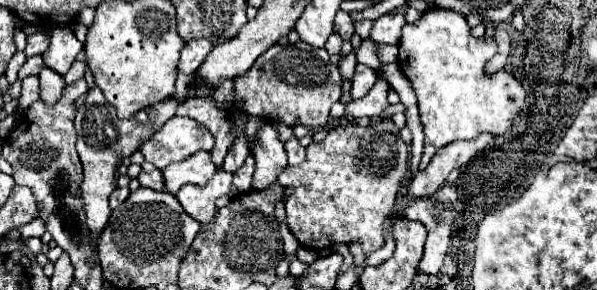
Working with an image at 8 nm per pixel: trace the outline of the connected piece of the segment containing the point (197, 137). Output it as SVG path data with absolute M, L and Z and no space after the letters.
M172 116L162 130L158 130L144 146L146 162L152 162L158 170L172 162L184 160L200 150L210 150L214 146L212 134L192 118Z

